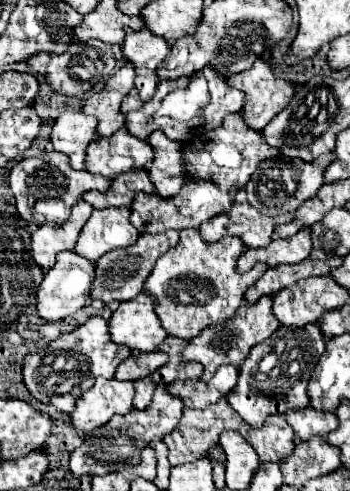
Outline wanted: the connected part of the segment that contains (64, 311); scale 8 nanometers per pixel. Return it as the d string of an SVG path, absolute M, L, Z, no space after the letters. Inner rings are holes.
M76 251L58 253L56 265L46 271L46 275L40 283L40 289L38 289L38 303L36 303L38 315L46 321L58 321L58 319L74 315L82 307L86 307L90 303L94 275L96 275L96 267L86 257L78 255Z

